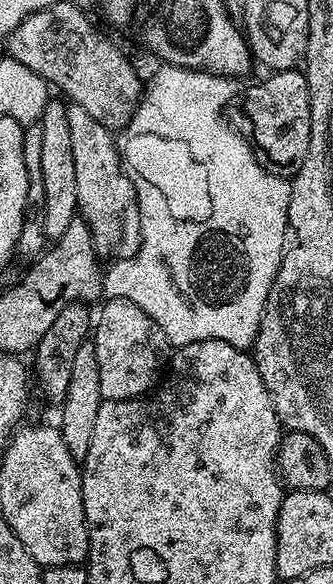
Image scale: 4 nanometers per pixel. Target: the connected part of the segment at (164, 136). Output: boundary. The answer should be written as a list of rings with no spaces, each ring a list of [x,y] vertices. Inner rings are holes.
[[[168,65],[158,66],[158,71],[154,73],[153,80],[146,82],[143,87],[143,94],[140,103],[137,104],[137,112],[131,117],[131,121],[123,129],[124,134],[129,134],[125,139],[125,145],[123,141],[123,150],[121,154],[121,163],[124,167],[125,175],[130,179],[131,185],[134,186],[134,193],[136,195],[135,214],[137,213],[137,219],[141,222],[141,244],[137,247],[137,255],[133,255],[130,259],[121,259],[118,263],[108,264],[107,270],[103,275],[103,291],[108,298],[111,299],[126,299],[131,301],[135,305],[139,305],[139,309],[143,309],[143,313],[147,313],[147,317],[151,317],[151,321],[155,321],[155,325],[159,325],[163,329],[165,334],[165,340],[169,342],[174,348],[182,347],[183,345],[191,345],[195,341],[207,341],[208,339],[214,339],[215,341],[227,341],[227,345],[235,345],[242,349],[252,348],[253,342],[257,339],[257,330],[261,324],[261,318],[265,312],[265,306],[267,305],[267,293],[271,293],[271,285],[275,281],[275,277],[279,273],[279,265],[281,264],[281,258],[285,252],[285,241],[287,238],[287,232],[289,226],[287,225],[287,205],[289,204],[289,198],[291,197],[291,189],[289,188],[290,180],[284,175],[272,175],[266,167],[261,167],[259,161],[253,155],[253,149],[249,146],[248,142],[244,138],[241,139],[228,127],[227,124],[221,120],[221,114],[225,111],[225,106],[233,99],[233,94],[236,93],[237,87],[232,78],[223,75],[212,75],[209,71],[192,71],[186,67],[171,67]]]

